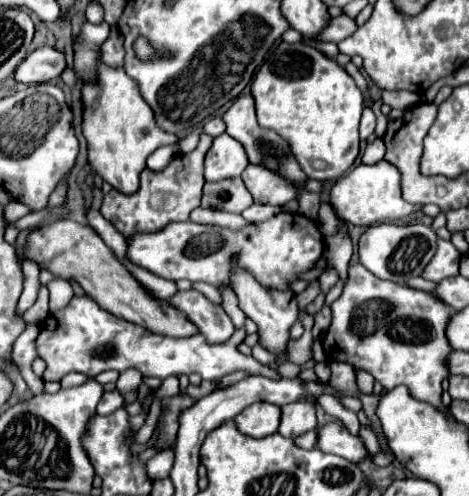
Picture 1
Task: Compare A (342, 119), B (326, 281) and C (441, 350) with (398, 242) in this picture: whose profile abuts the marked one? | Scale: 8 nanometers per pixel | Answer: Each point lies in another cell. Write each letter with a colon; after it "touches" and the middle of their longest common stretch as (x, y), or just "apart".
A: apart
B: apart
C: touches (379, 277)

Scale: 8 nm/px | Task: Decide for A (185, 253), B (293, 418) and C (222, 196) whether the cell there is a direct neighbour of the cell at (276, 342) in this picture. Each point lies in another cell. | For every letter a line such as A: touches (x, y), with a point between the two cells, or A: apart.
A: touches (255, 280)
B: apart
C: apart

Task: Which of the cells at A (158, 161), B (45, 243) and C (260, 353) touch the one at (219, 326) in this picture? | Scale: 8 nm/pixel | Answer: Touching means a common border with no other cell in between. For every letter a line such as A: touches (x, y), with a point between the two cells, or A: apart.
A: apart
B: touches (185, 315)
C: apart

